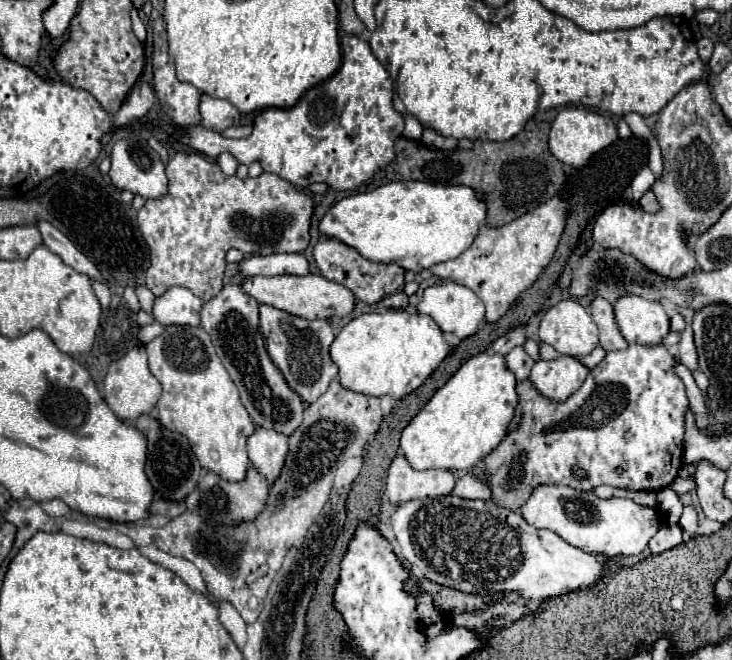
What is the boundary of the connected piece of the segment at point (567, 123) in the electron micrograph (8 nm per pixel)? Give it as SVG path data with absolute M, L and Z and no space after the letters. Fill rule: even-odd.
M566 107L556 115L556 119L552 123L548 145L550 145L550 153L558 161L574 165L574 167L584 167L592 155L600 153L602 149L612 145L616 139L618 139L618 131L610 117L580 109L580 107Z

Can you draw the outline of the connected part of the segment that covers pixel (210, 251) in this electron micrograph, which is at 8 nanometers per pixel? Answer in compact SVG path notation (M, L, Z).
M176 153L168 165L168 191L162 199L148 199L138 211L138 227L150 247L152 265L146 271L146 287L160 297L168 287L188 287L202 301L210 301L222 289L222 277L226 267L226 251L236 247L244 255L270 255L270 253L300 253L310 241L310 217L312 199L298 191L286 179L274 173L262 173L260 177L238 179L220 171L220 165L208 161L198 153Z

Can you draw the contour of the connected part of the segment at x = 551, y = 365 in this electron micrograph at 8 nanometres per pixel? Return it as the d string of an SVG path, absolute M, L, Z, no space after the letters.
M560 355L552 361L536 361L530 373L530 381L542 395L556 401L566 401L574 391L580 389L588 375L588 367L572 355Z

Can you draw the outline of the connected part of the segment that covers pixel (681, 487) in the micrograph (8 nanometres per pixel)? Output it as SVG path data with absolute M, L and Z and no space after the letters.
M678 477L678 479L672 481L670 487L672 487L672 491L680 497L680 495L684 495L684 493L694 491L694 479L692 479L692 477L690 477L690 479L680 479L680 477Z

